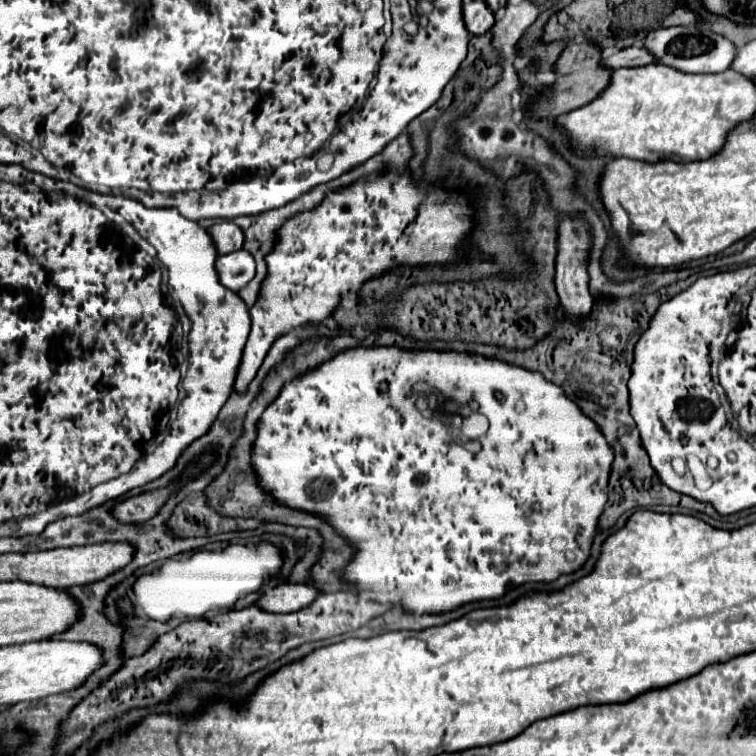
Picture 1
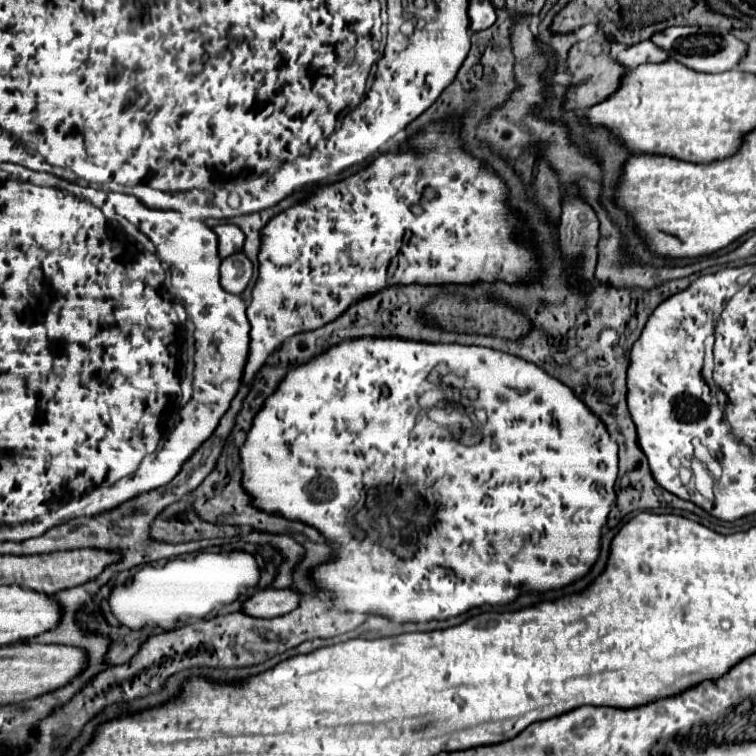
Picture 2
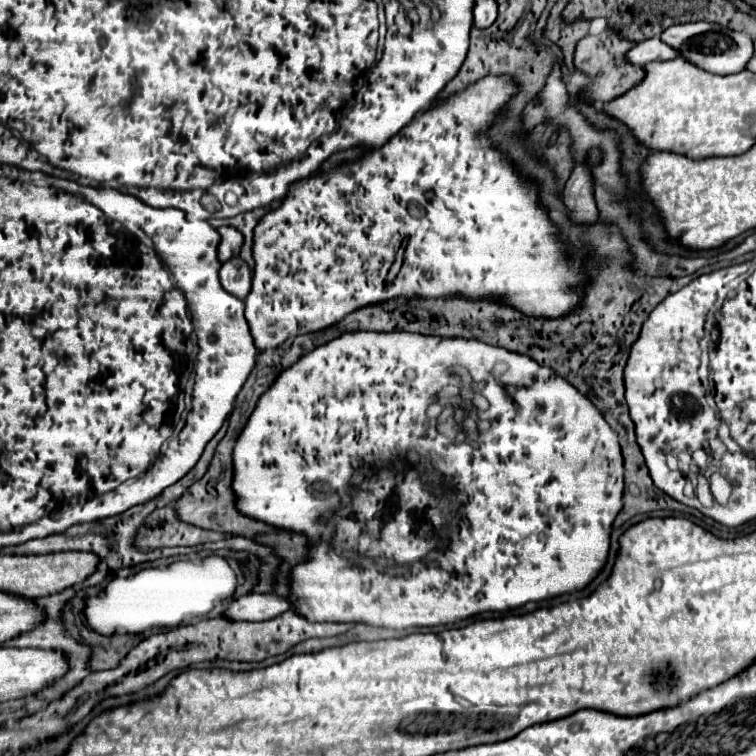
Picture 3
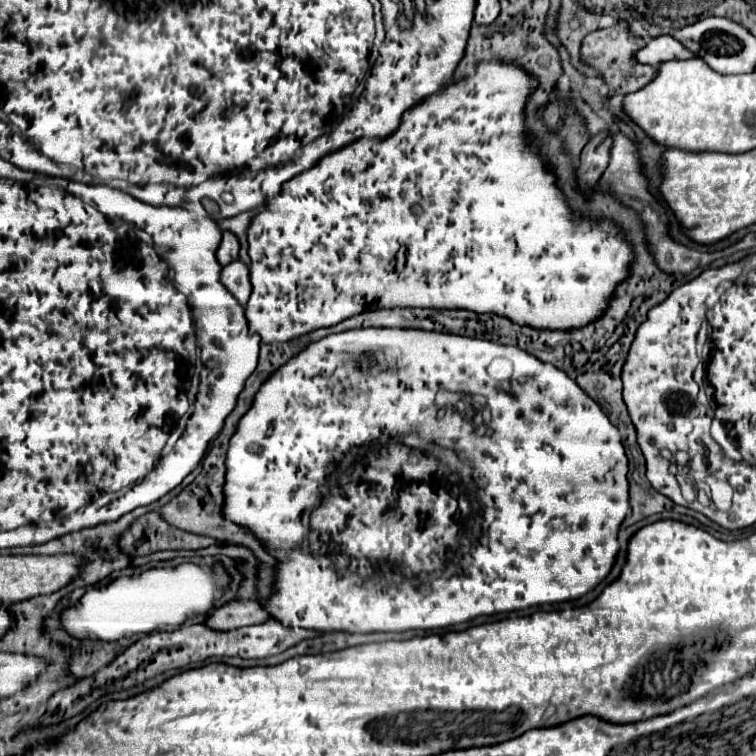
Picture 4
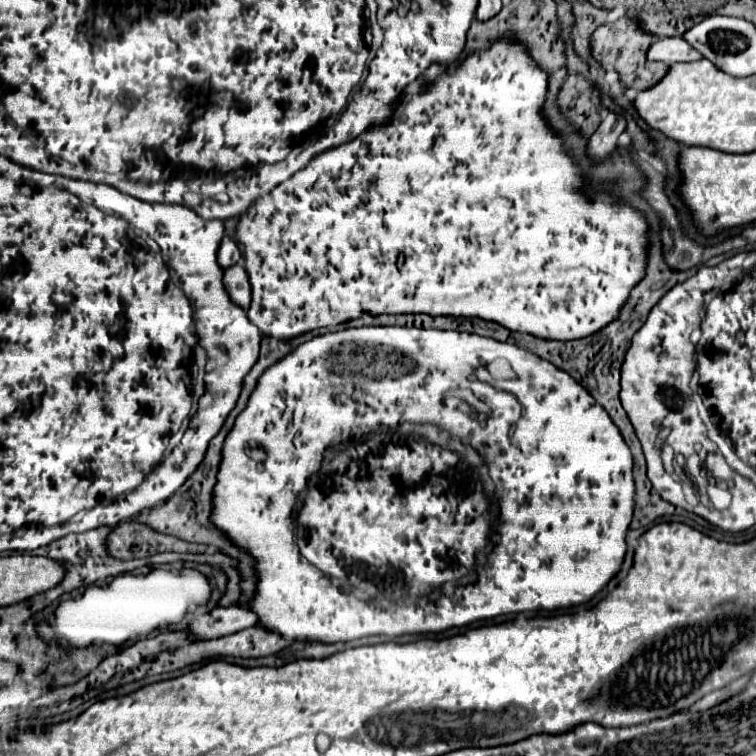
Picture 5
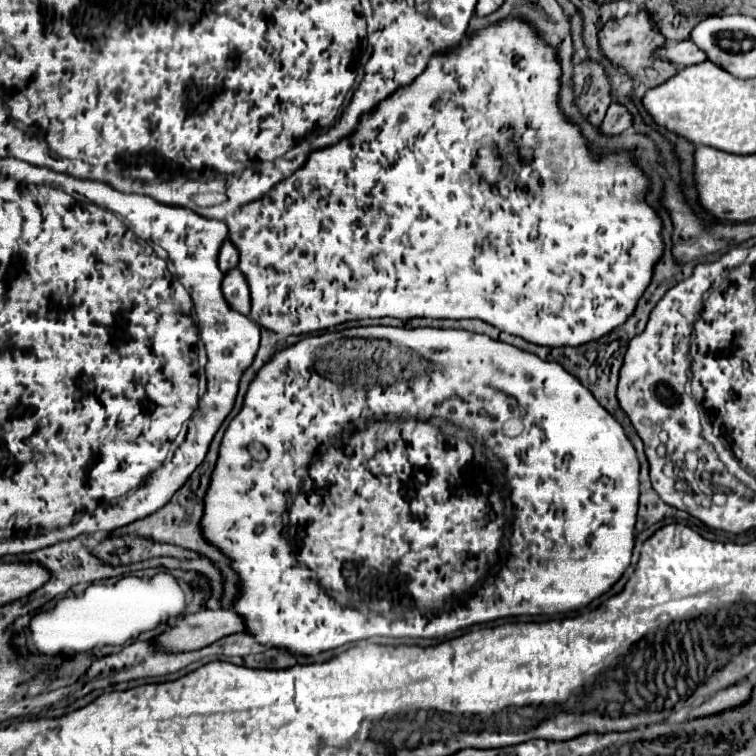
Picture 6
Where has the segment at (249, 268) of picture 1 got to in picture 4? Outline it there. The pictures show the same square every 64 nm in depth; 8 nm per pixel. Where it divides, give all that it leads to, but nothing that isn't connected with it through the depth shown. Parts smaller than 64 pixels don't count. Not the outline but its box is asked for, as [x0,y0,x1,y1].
[222,260,250,306]

